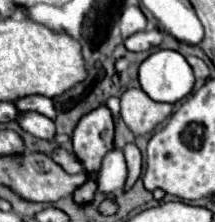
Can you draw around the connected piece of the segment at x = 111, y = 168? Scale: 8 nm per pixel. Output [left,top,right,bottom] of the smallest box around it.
[97,146,127,194]

